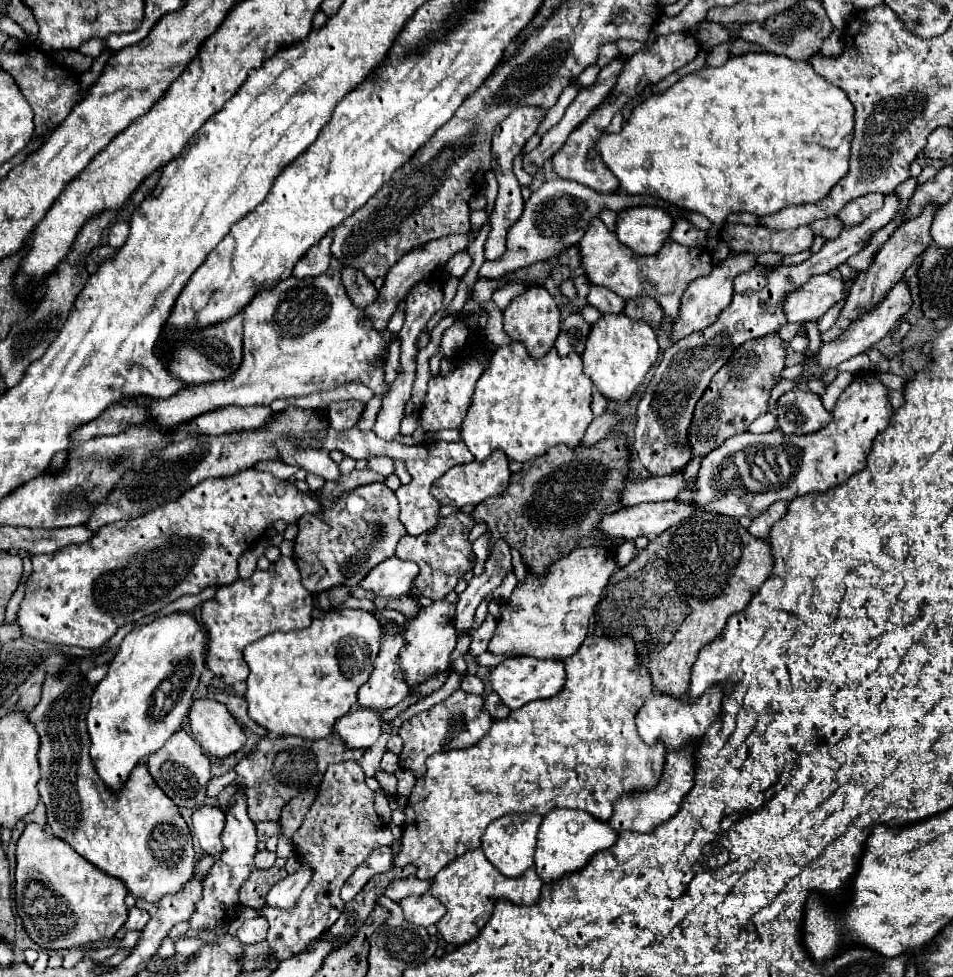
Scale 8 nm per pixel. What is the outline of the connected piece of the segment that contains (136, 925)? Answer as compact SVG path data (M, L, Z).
M135 906L135 908L129 910L129 918L125 922L125 930L141 930L147 920L149 920L149 914L143 908Z

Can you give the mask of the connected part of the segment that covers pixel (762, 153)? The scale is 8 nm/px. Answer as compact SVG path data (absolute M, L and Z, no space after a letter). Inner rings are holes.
M749 52L743 56L731 56L723 66L719 68L701 68L693 74L683 76L679 82L675 82L669 90L663 94L653 94L645 102L641 102L629 116L629 120L623 124L623 130L619 134L603 134L595 146L595 150L601 152L603 162L609 166L609 170L619 178L621 188L627 194L645 194L659 200L665 200L667 204L673 204L677 208L701 212L707 216L713 224L713 236L719 234L719 230L725 224L725 218L731 212L749 212L755 216L775 214L783 210L785 206L793 204L815 204L821 198L829 194L829 190L847 174L849 170L849 150L851 150L851 138L853 138L853 114L855 108L847 94L837 88L835 84L829 84L823 76L819 76L809 62L797 62L787 56L775 56L769 52Z

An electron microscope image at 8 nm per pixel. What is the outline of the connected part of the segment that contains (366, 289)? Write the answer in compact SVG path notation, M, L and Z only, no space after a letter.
M341 270L343 286L349 296L349 300L355 304L355 308L363 310L369 304L373 304L379 296L377 288L361 274L361 270Z

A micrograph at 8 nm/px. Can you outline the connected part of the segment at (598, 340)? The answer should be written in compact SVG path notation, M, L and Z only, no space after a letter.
M603 314L589 330L583 352L583 372L591 378L597 390L613 400L627 400L641 386L645 374L655 364L659 346L655 330L649 322L631 320L625 314Z

